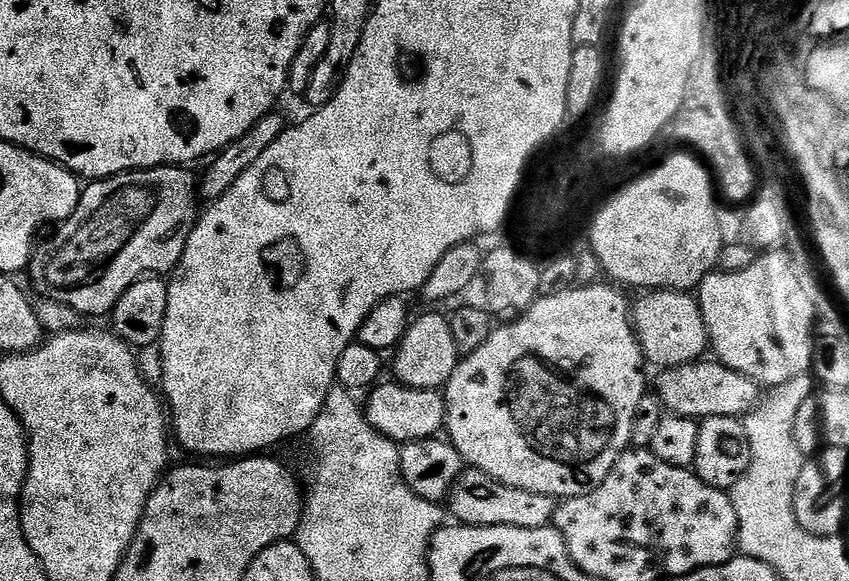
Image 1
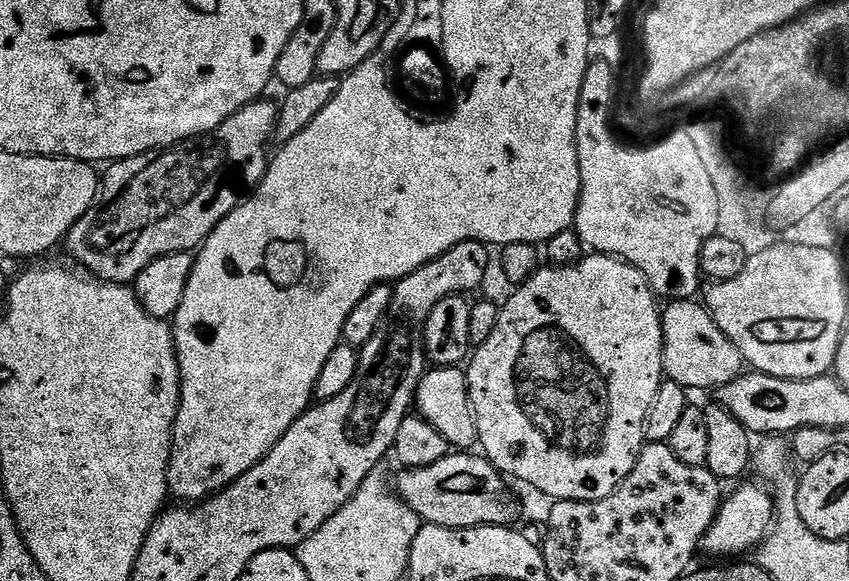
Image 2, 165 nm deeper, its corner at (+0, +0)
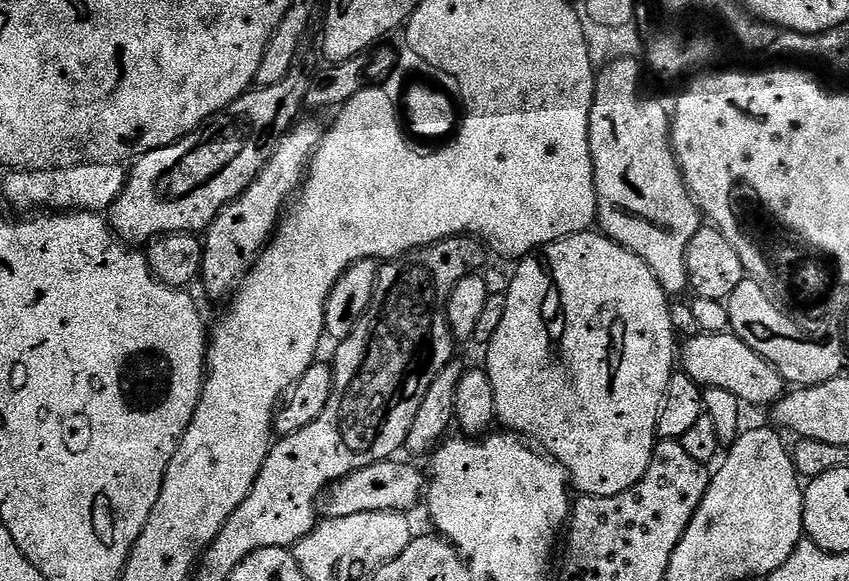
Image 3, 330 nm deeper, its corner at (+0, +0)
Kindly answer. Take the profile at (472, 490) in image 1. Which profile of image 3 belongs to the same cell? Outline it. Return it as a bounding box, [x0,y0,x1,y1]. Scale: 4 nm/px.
[318,459,426,520]

